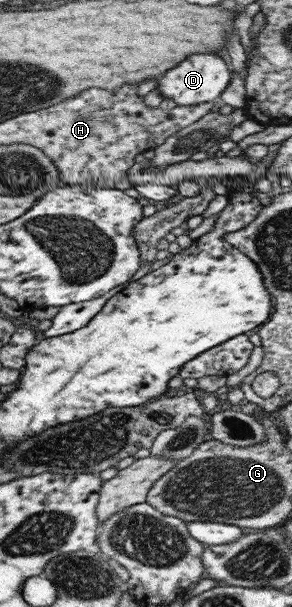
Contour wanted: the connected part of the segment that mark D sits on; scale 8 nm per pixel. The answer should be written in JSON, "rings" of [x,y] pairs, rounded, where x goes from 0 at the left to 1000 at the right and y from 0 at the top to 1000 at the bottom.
{"rings":[[[651,89],[603,112],[541,127],[534,147],[555,163],[586,161],[603,173],[664,173],[688,168],[743,170],[753,152],[788,138],[788,119],[774,102],[747,89]]]}

